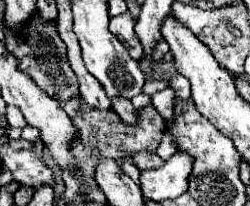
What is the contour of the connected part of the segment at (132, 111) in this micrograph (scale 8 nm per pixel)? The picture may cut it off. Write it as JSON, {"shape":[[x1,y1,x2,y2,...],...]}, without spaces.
{"shape":[[114,96,112,98,112,108,118,112,118,116,128,122,128,124,134,124,136,122,136,108,132,106,132,102,128,98,122,98,122,96]]}

